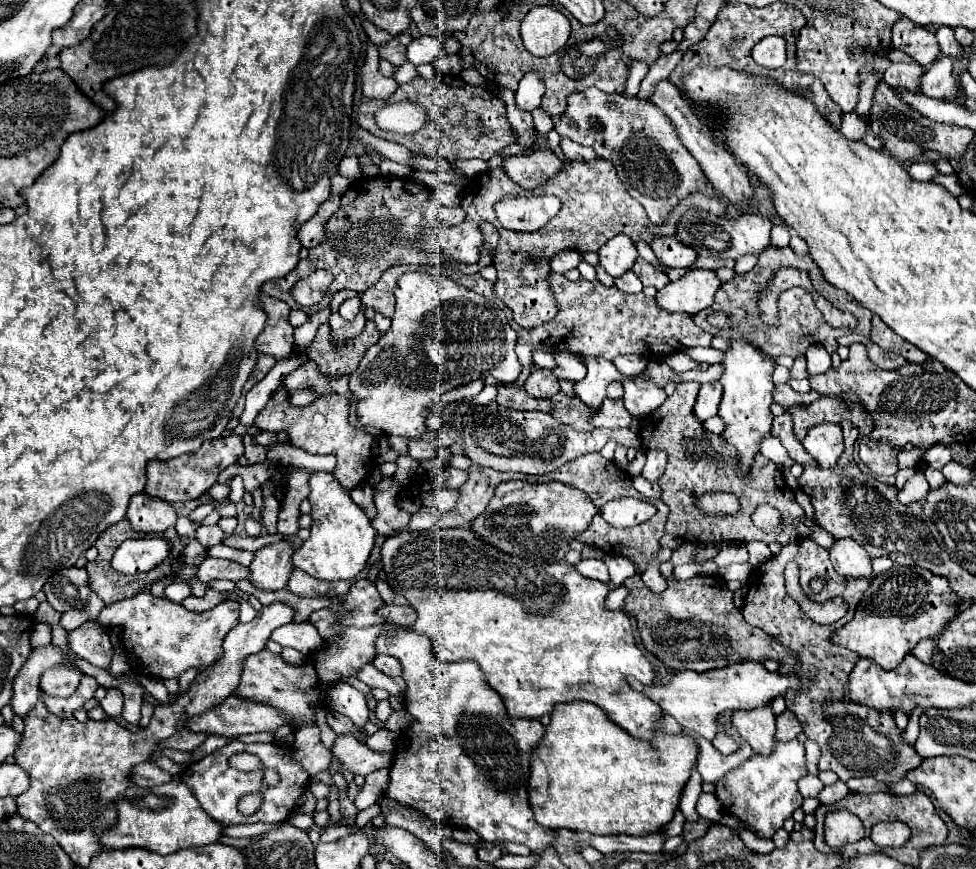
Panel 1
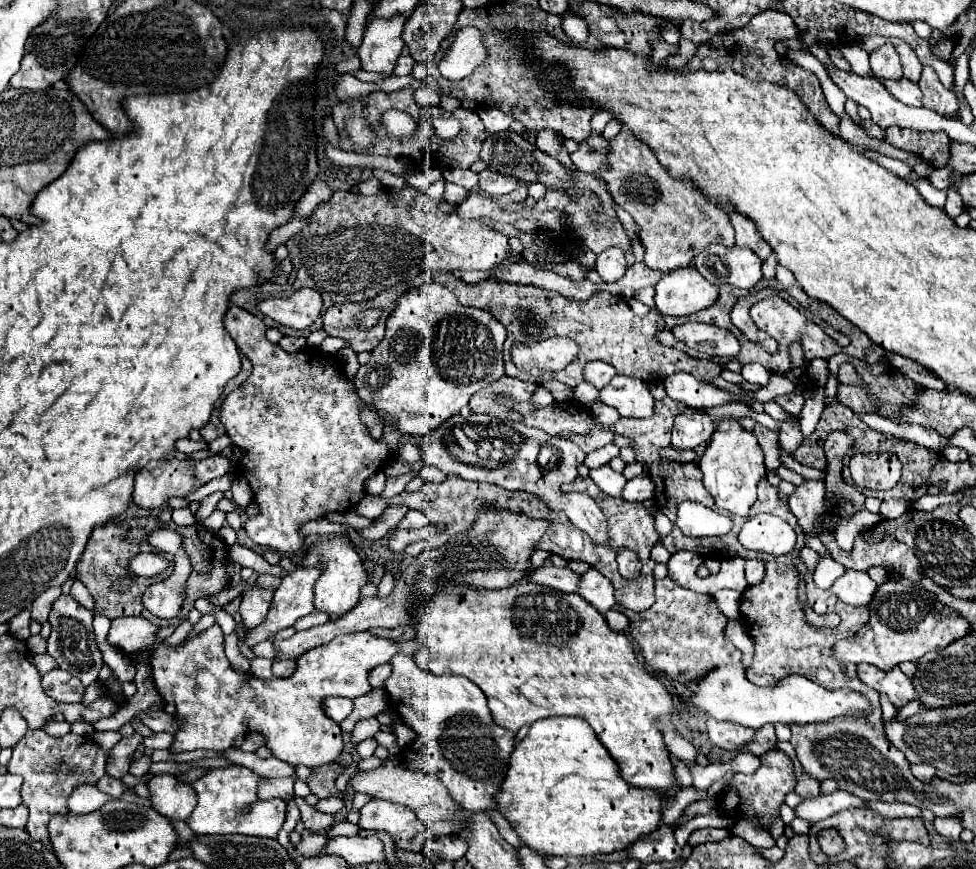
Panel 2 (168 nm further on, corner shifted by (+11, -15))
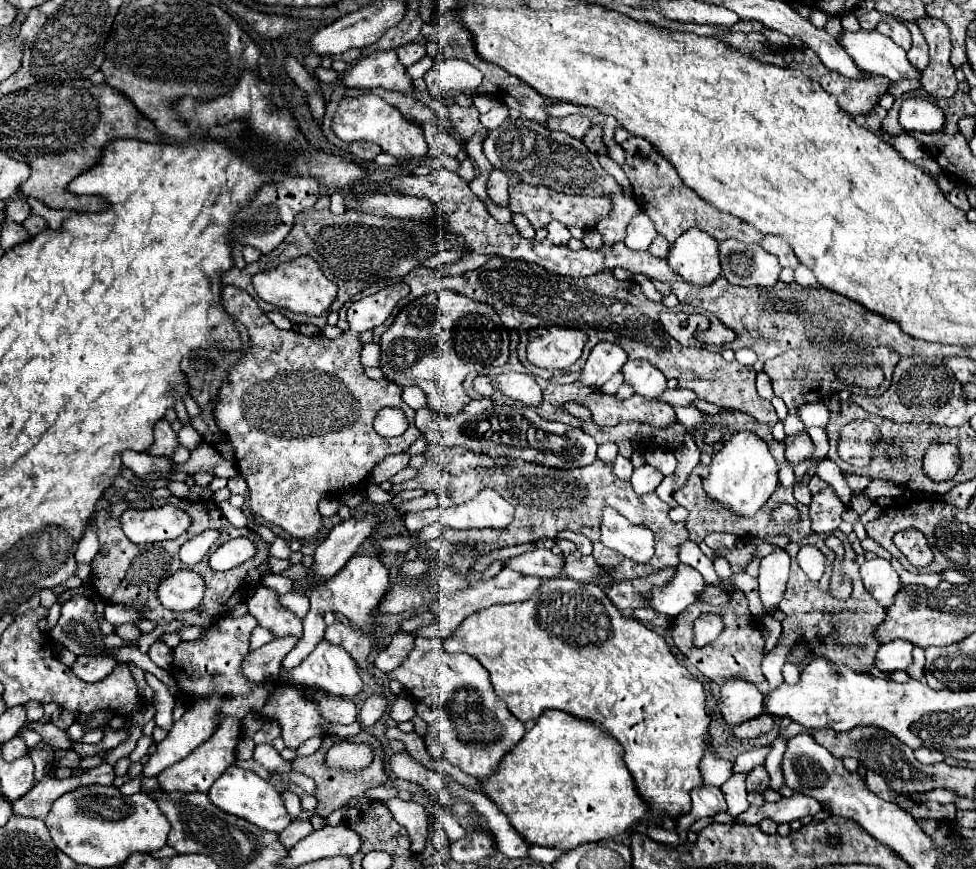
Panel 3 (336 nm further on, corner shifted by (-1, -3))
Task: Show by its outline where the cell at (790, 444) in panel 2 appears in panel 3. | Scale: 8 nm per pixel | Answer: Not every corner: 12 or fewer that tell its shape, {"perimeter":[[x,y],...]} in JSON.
{"perimeter":[[807,431],[787,437],[785,457],[791,465],[809,459],[813,445]]}

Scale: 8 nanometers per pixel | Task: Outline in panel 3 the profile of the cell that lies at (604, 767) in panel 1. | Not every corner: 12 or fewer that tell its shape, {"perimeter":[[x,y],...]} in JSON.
{"perimeter":[[547,709],[481,781],[531,845],[643,819],[623,747]]}

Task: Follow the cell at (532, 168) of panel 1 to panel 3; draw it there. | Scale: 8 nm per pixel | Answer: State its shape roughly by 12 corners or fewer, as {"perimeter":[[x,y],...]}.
{"perimeter":[[493,169],[487,181],[489,197],[507,205],[509,177]]}

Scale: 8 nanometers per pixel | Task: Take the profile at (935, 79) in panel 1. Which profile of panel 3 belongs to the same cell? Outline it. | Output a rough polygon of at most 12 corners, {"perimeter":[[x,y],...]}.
{"perimeter":[[879,31],[839,43],[867,73],[921,81],[907,53]]}

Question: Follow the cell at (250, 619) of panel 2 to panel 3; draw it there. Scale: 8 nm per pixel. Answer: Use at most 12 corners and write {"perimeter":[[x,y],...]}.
{"perimeter":[[261,585],[247,599],[261,627],[301,637],[301,619],[279,603],[275,589]]}

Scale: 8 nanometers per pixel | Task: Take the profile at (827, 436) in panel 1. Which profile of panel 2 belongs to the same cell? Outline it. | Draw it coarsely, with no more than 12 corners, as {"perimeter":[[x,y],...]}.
{"perimeter":[[811,479],[789,497],[805,535],[825,531],[825,485]]}

